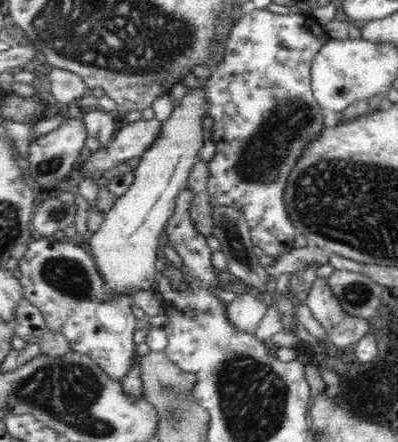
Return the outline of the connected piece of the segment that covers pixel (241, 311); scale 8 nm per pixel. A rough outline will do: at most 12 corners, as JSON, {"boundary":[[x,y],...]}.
{"boundary":[[242,293],[228,306],[238,329],[258,330],[267,302]]}

